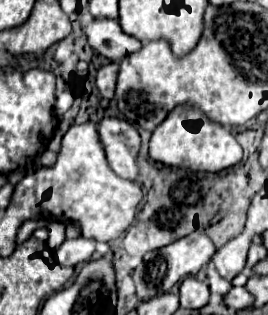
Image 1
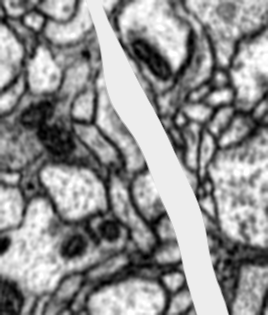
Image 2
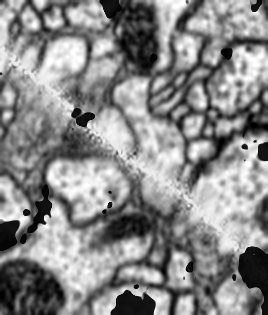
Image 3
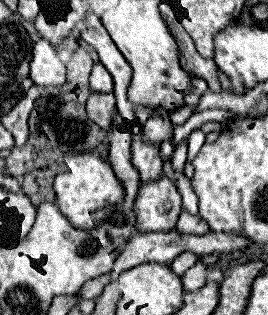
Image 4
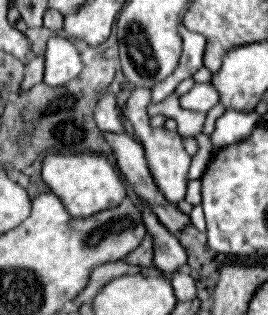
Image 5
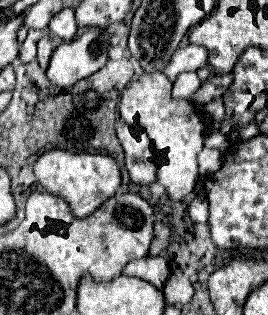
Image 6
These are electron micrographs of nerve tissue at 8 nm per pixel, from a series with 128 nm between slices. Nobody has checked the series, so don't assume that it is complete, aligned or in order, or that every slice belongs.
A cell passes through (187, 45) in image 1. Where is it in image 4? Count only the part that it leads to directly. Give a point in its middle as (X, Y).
(148, 292)

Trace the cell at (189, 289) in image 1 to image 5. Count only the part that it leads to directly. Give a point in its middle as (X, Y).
(53, 20)

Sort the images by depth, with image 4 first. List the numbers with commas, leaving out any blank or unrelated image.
4, 2, 5, 3, 6, 1

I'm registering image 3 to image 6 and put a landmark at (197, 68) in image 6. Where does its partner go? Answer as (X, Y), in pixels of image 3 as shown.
(191, 64)

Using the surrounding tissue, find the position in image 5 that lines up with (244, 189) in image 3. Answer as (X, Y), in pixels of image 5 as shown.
(250, 193)

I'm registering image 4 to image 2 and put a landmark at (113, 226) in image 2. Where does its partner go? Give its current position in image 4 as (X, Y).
(123, 214)

